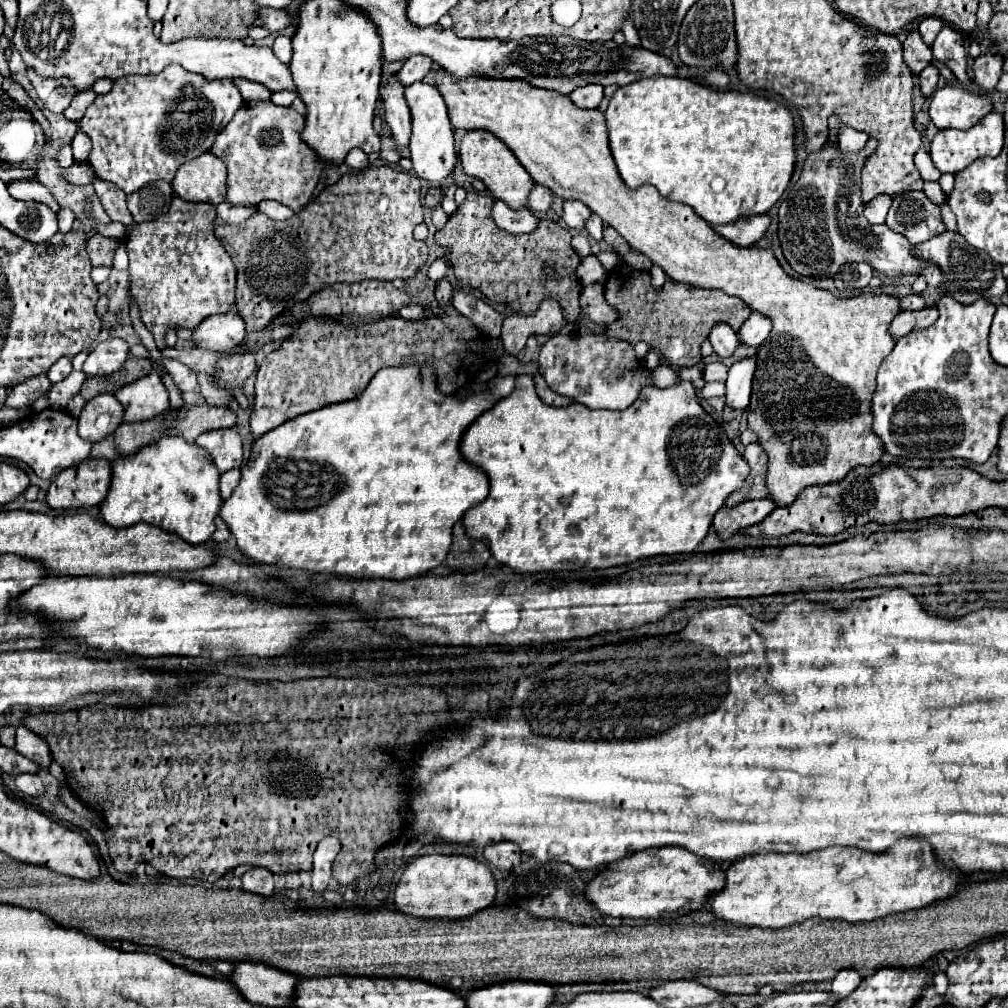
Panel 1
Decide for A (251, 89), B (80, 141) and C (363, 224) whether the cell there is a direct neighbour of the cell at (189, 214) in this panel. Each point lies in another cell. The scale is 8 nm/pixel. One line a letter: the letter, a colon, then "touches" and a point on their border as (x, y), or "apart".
A: apart
B: apart
C: touches (232, 261)

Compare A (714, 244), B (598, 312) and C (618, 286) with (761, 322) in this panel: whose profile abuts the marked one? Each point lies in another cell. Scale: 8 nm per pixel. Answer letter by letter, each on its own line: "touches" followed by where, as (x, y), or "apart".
A: touches (771, 322)
B: apart
C: touches (744, 321)

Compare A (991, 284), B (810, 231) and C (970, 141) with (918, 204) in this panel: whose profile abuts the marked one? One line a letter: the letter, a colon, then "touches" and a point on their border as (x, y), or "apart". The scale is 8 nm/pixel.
A: touches (930, 238)
B: touches (899, 233)
C: apart

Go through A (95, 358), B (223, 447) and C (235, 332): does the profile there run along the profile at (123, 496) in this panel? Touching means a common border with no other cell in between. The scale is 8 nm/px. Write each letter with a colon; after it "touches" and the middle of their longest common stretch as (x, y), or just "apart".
A: apart
B: touches (210, 455)
C: apart

